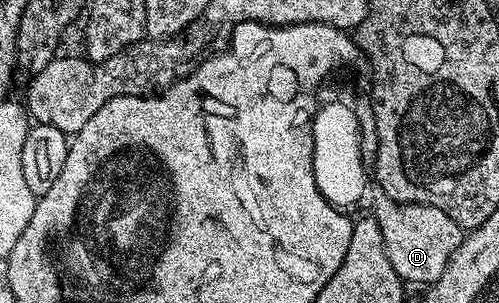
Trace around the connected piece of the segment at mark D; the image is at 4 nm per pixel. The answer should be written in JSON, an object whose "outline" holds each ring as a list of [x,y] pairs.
{"outline":[[[381,197],[379,201],[374,217],[378,220],[378,228],[382,228],[386,256],[390,264],[394,264],[394,272],[398,272],[398,276],[406,284],[436,282],[454,252],[460,247],[465,231],[453,218],[446,216],[442,208],[417,202],[395,202],[385,197]]]}

